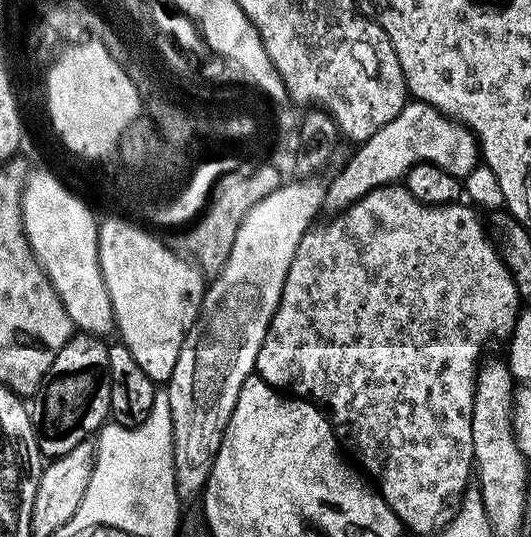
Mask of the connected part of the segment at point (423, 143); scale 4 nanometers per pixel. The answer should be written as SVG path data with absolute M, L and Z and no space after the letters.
M421 100L405 103L398 118L386 122L378 134L370 134L370 138L366 138L357 148L360 149L345 162L344 169L333 180L327 181L325 209L347 210L370 190L403 181L404 175L416 164L433 164L454 177L463 178L482 160L480 145L471 130Z

